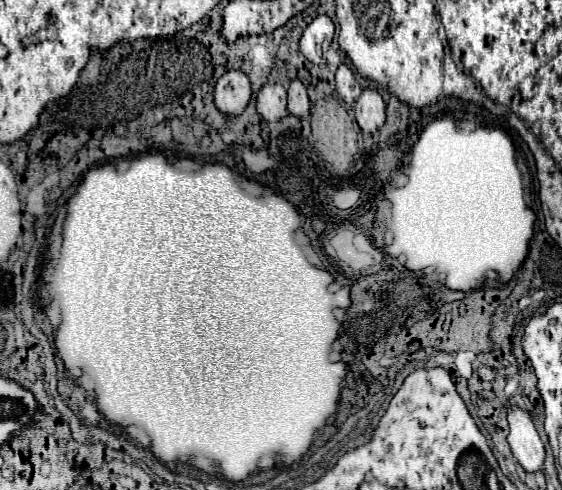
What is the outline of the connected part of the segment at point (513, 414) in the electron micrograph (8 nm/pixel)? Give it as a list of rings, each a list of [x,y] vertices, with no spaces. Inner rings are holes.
[[[510,407],[508,423],[510,423],[508,443],[510,443],[514,457],[526,471],[530,471],[530,473],[540,471],[544,465],[546,451],[538,437],[538,431],[534,429],[532,417],[518,407]]]

